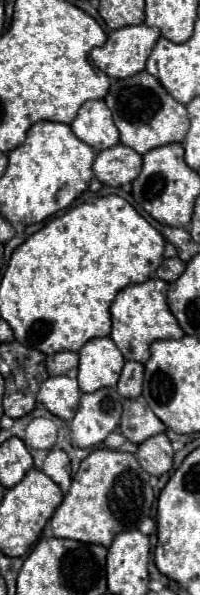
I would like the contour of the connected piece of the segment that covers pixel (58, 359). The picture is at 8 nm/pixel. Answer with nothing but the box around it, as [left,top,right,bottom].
[47,351,79,377]

